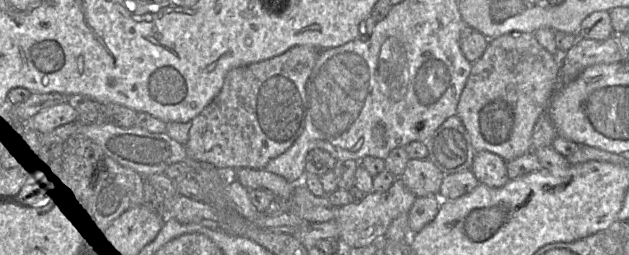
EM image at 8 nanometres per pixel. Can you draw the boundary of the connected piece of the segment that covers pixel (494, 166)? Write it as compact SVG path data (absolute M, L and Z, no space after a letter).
M476 152L471 170L480 183L490 187L502 187L510 180L507 162L492 152Z

